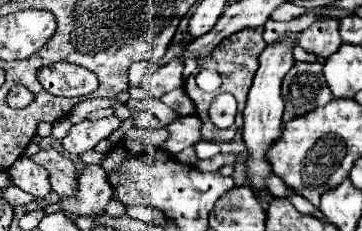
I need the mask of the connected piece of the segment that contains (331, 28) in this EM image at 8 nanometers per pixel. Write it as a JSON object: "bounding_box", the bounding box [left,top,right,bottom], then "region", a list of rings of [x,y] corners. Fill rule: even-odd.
{"bounding_box":[299,18,341,58],"region":[[[327,18],[327,20],[319,20],[319,22],[311,24],[307,30],[301,32],[299,46],[305,52],[311,52],[311,54],[315,54],[319,58],[329,58],[341,46],[339,20]]]}

